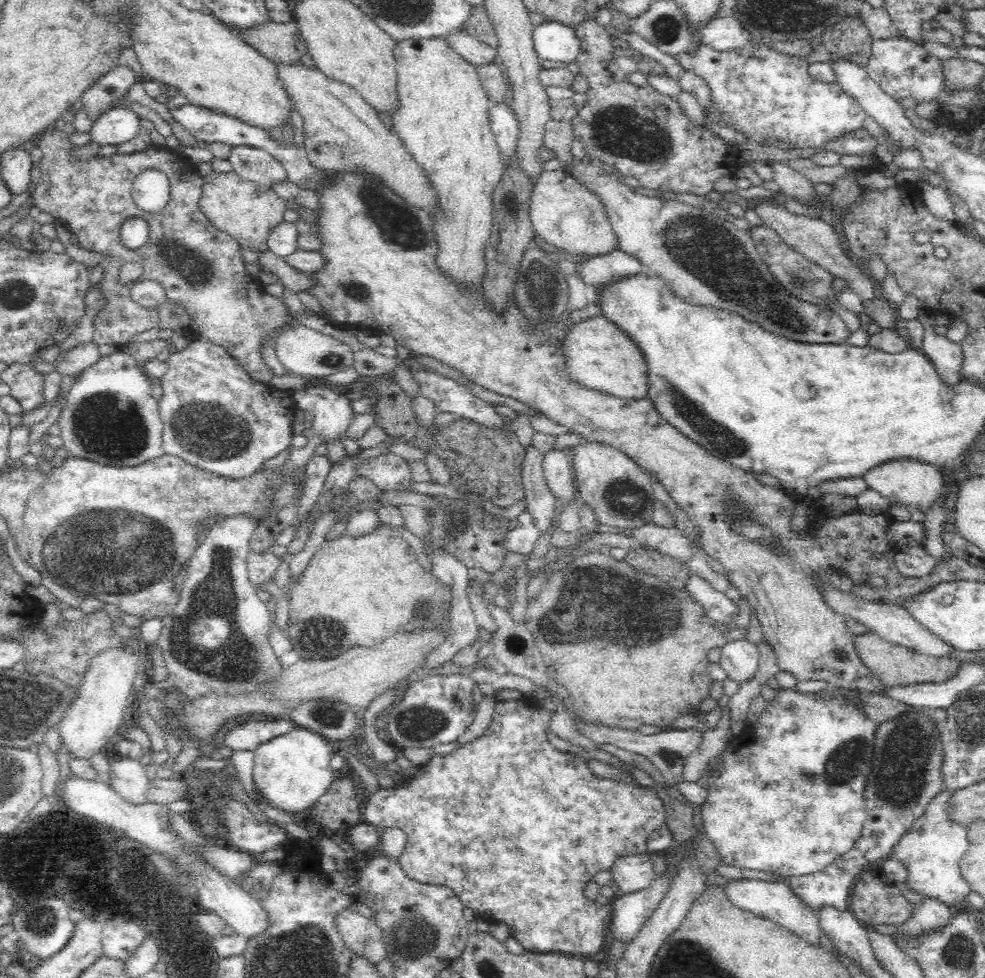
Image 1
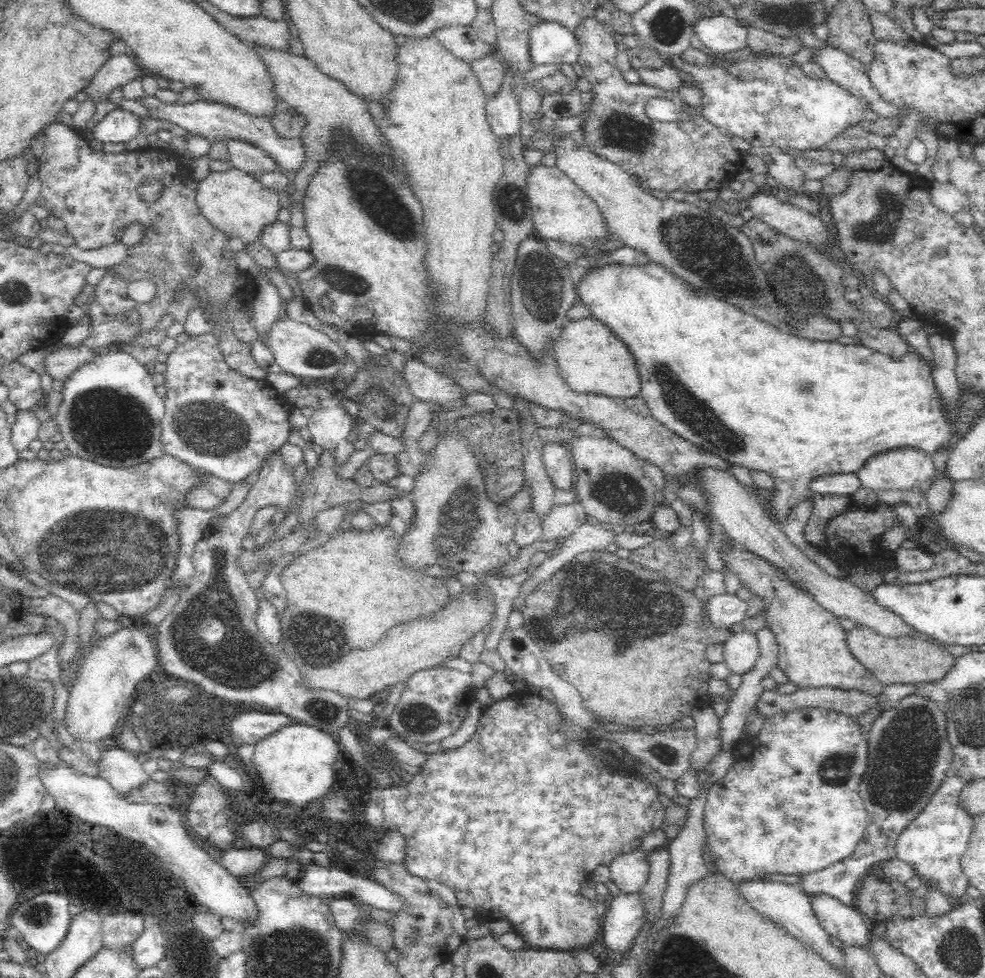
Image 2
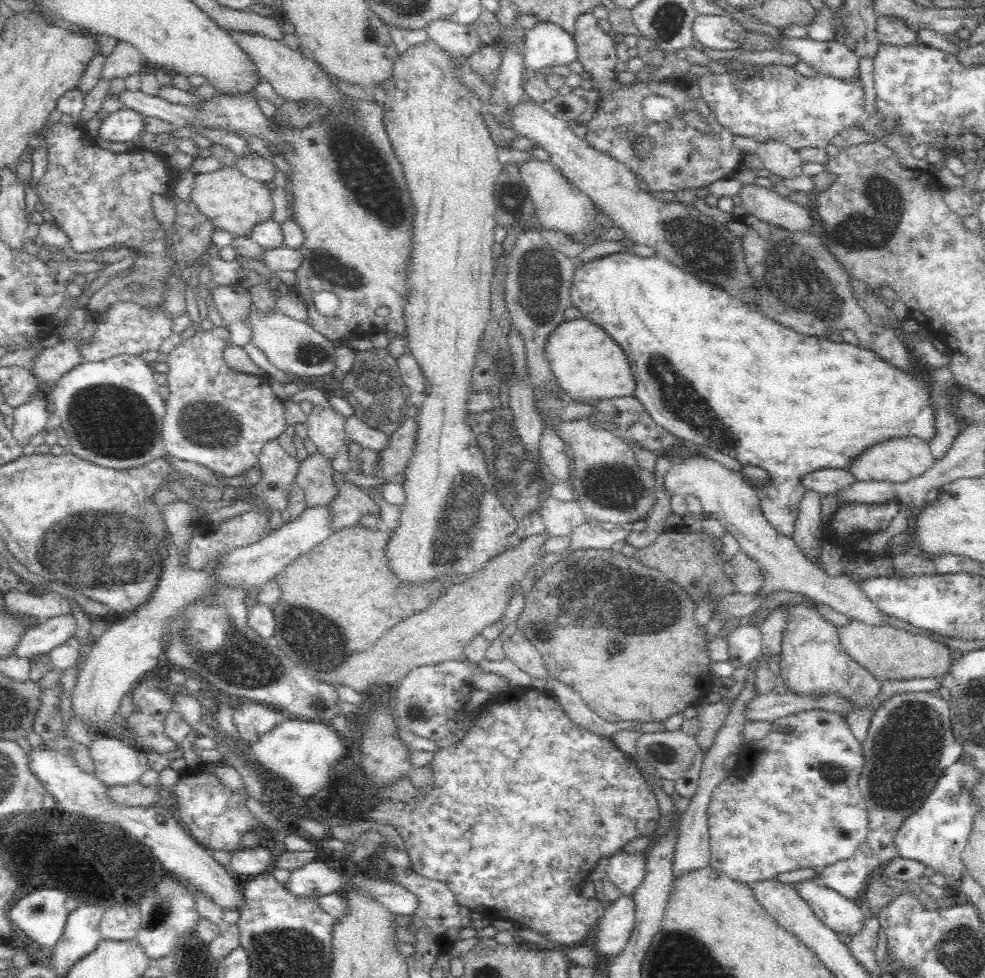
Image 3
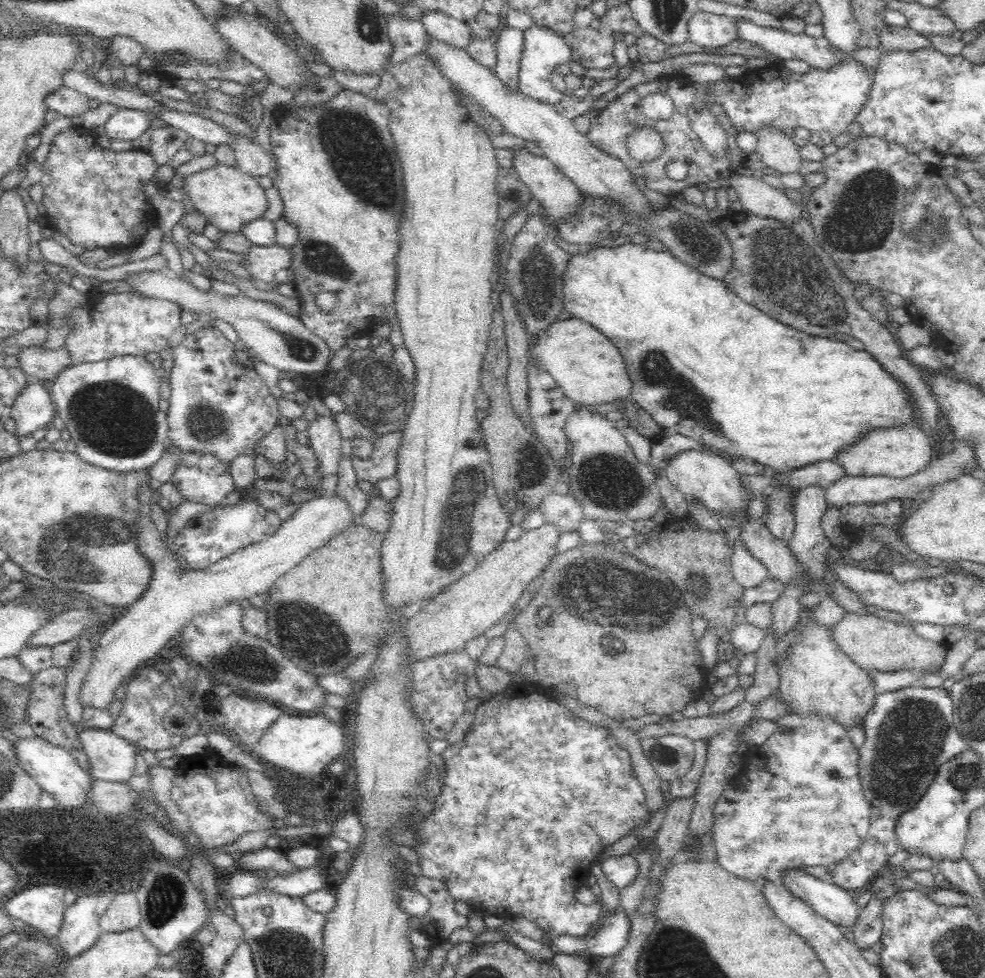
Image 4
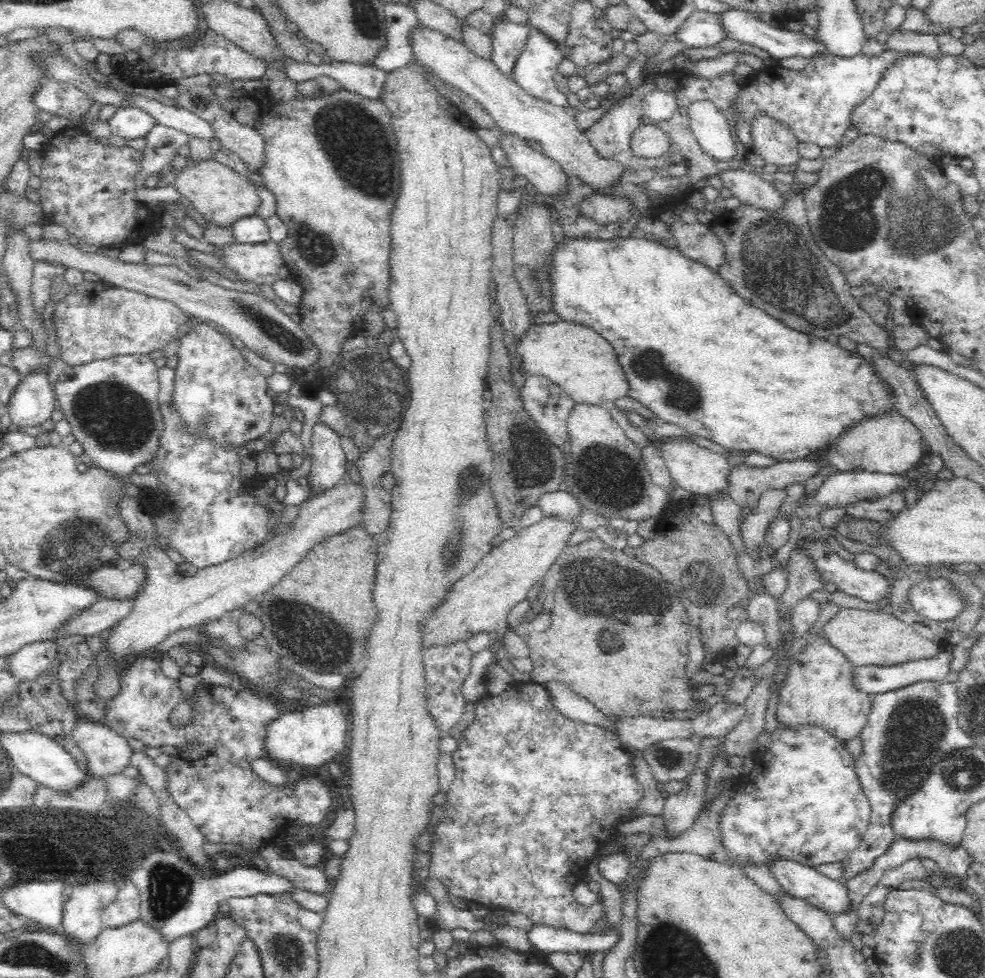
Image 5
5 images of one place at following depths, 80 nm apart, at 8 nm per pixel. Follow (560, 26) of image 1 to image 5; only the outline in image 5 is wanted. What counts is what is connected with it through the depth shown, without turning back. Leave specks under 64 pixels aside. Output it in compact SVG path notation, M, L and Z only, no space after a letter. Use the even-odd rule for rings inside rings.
M531 28L524 50L516 60L512 78L530 96L562 107L567 103L567 95L557 89L553 76L558 72L558 66L565 57L567 57L565 46L560 48L560 43L555 42L551 36Z

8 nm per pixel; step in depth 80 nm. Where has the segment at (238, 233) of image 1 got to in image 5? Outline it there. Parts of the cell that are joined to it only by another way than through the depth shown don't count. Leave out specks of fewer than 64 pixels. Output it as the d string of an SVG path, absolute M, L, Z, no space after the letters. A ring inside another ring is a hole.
M213 158L184 167L175 176L172 184L177 192L190 200L208 223L224 229L232 229L242 218L256 216L256 208L262 206L262 200L258 196L260 188L250 176L240 175L232 167Z

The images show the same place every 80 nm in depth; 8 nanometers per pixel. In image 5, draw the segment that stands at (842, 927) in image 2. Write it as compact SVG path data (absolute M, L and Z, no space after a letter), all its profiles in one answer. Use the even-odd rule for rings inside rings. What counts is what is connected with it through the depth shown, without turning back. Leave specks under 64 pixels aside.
M789 860L772 862L768 868L784 893L800 898L829 916L850 914L854 910L846 884L840 880L830 880L813 867Z

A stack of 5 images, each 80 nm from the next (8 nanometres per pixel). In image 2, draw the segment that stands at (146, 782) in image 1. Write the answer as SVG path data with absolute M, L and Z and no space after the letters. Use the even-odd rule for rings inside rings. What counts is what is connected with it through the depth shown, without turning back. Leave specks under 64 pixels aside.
M114 741L102 745L102 749L98 777L104 778L121 795L132 794L151 780L137 754L120 748Z

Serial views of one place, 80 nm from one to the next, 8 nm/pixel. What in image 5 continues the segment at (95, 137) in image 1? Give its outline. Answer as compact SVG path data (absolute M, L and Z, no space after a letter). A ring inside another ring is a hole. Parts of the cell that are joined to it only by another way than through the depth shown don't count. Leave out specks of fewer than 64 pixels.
M136 106L119 107L108 119L111 134L125 140L144 138L156 123L152 115Z

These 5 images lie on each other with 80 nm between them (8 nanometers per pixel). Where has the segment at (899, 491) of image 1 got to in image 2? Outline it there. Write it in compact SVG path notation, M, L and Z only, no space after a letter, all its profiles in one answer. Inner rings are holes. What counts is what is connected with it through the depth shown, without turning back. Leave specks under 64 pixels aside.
M890 450L886 454L880 454L879 457L871 458L862 469L857 472L862 487L866 487L876 492L888 492L888 490L917 490L919 494L926 494L936 480L935 464L933 457L922 453L920 450Z

